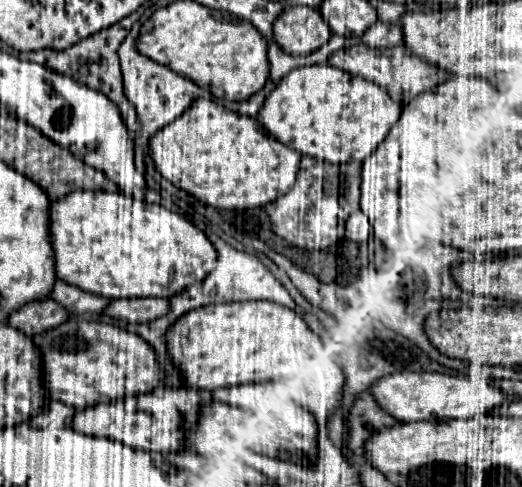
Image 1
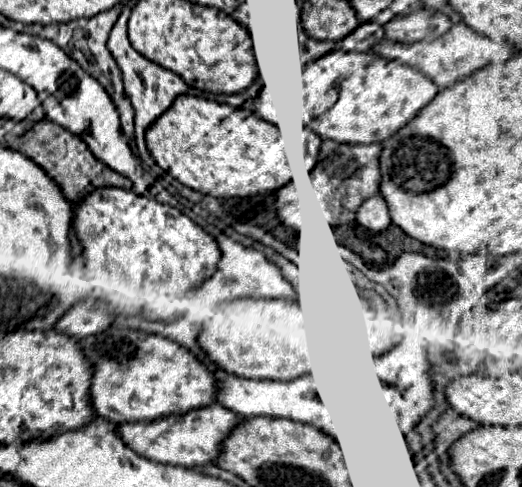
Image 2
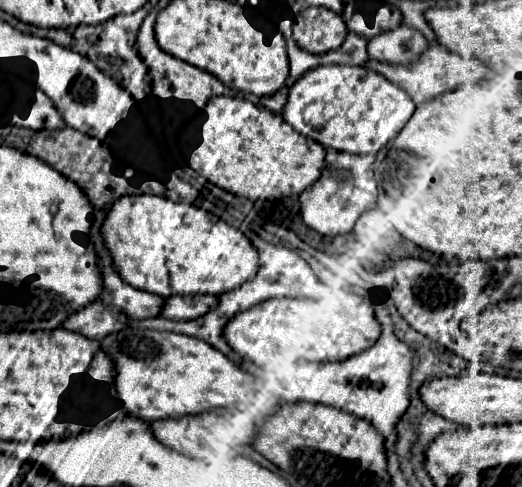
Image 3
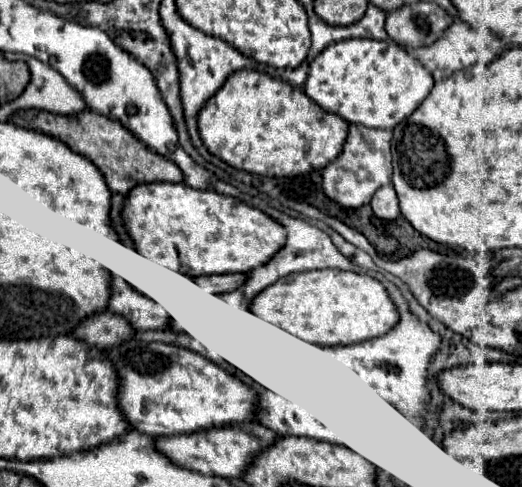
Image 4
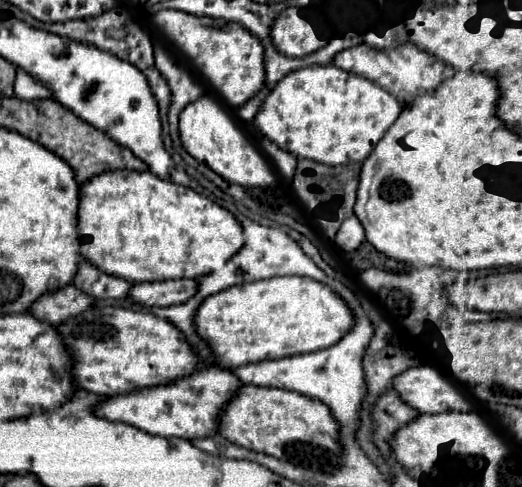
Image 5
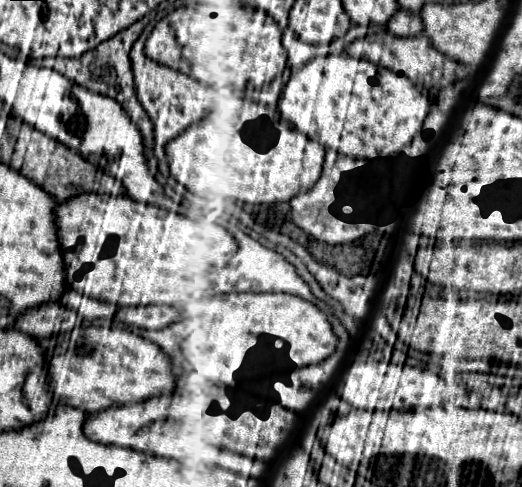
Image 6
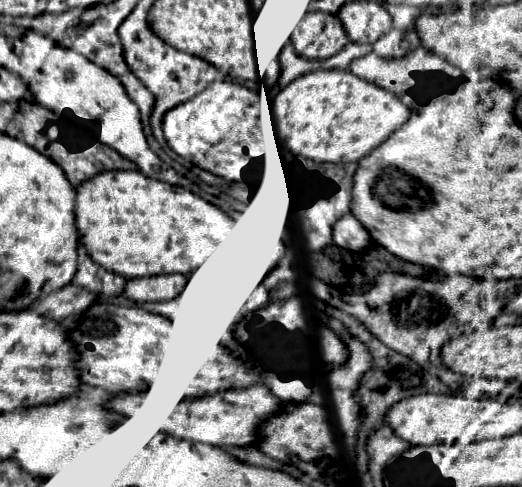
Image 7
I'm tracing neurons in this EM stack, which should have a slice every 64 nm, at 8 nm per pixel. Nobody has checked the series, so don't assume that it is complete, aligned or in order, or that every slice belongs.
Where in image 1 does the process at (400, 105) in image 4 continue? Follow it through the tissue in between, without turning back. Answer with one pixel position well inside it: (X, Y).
(323, 113)

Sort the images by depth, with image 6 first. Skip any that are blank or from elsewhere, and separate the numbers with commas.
6, 1, 5, 7, 2, 3, 4

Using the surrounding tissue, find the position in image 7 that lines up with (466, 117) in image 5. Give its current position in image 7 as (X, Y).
(481, 125)

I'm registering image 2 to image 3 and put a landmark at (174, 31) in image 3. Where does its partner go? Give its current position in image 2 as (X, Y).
(145, 29)

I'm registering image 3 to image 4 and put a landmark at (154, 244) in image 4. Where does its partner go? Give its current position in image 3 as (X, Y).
(143, 259)

